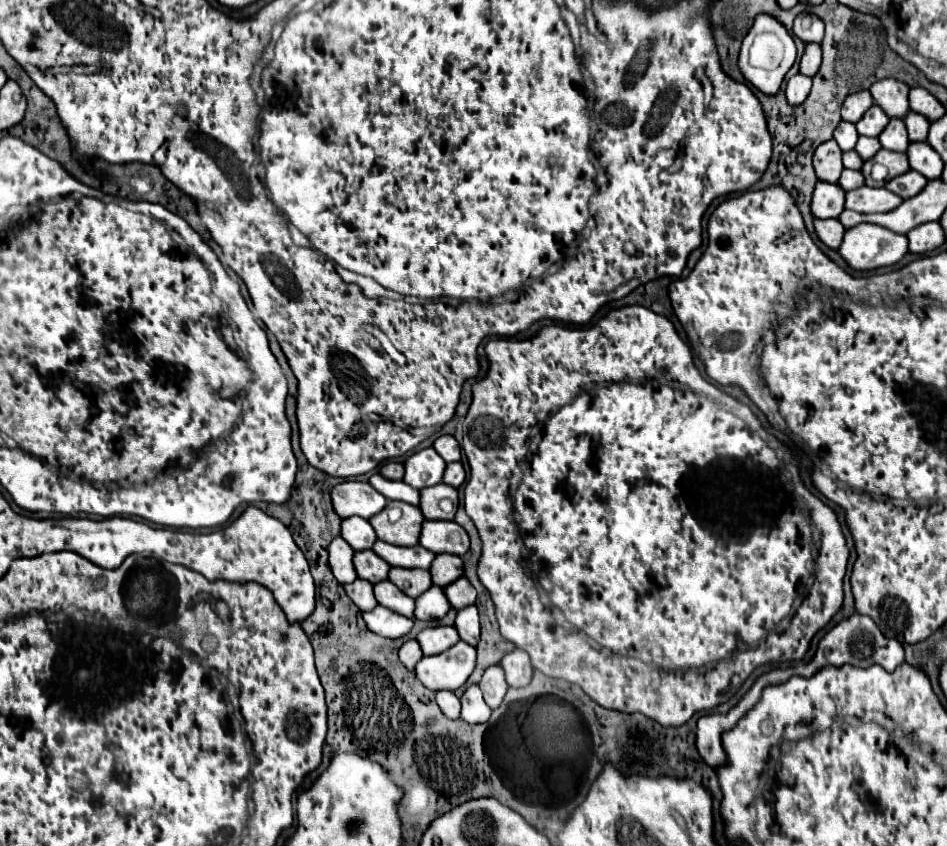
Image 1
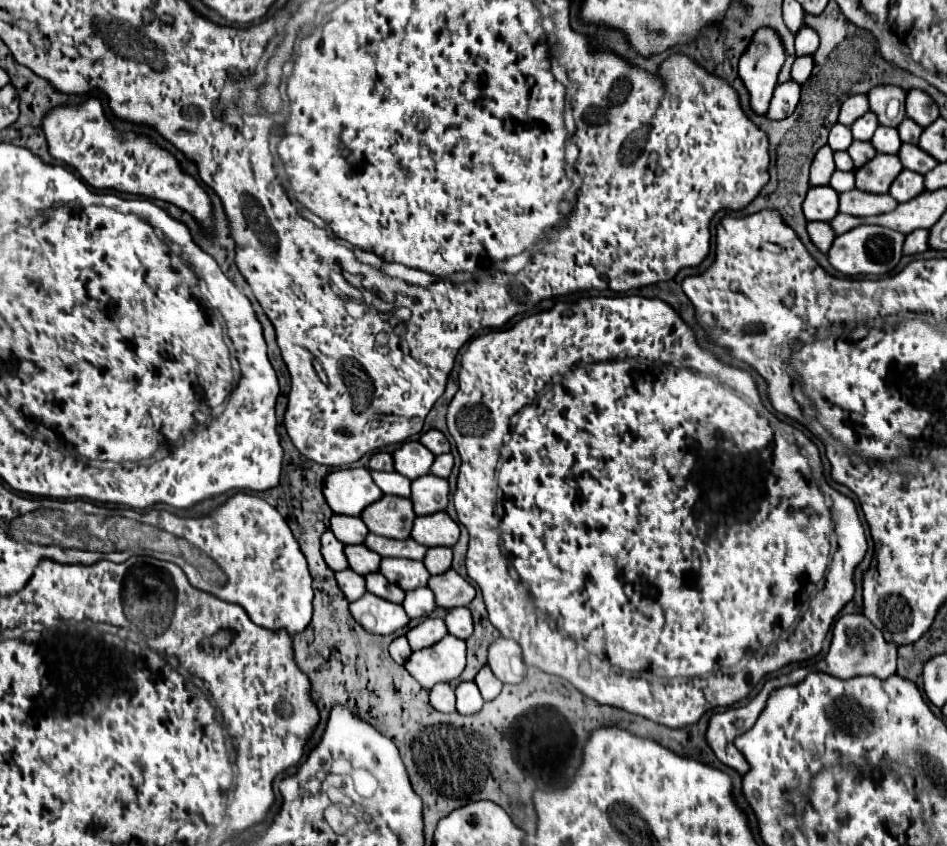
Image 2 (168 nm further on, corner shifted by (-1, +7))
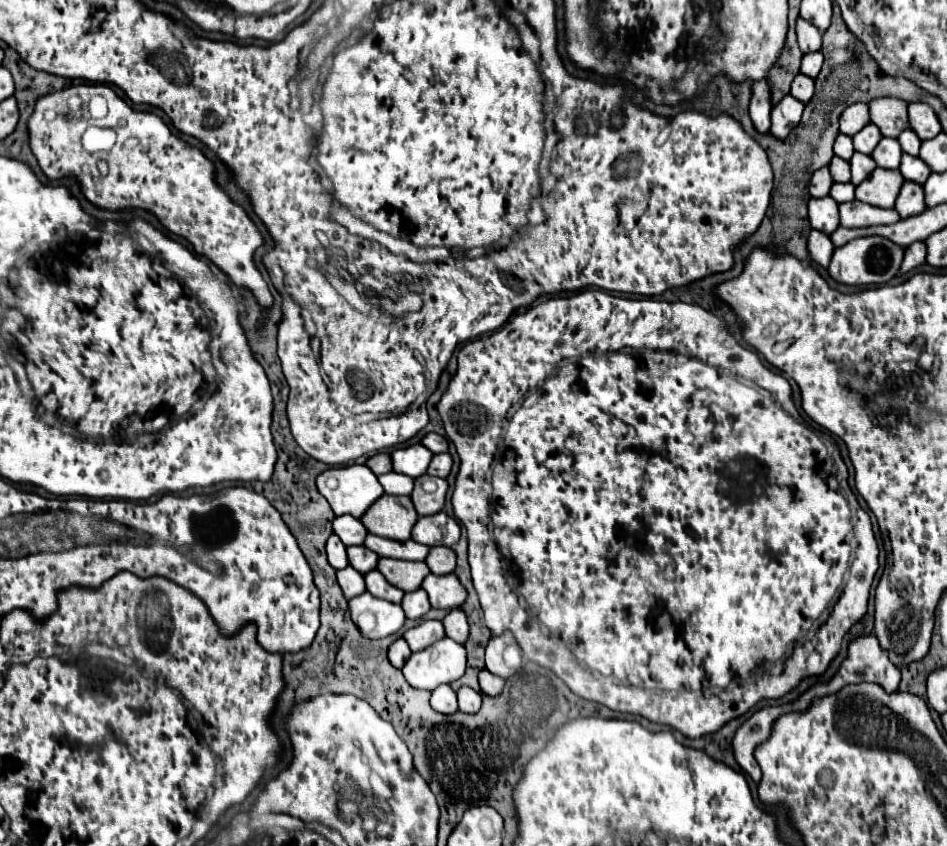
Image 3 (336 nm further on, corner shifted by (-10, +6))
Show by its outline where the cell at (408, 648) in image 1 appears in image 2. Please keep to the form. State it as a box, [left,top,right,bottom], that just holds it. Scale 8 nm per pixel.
[389,636,411,664]

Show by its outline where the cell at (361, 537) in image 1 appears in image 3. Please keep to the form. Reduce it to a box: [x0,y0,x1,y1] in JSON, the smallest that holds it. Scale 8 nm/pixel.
[332,515,368,545]

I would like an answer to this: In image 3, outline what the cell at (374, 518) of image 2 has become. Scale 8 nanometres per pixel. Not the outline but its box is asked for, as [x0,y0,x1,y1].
[360,495,418,541]

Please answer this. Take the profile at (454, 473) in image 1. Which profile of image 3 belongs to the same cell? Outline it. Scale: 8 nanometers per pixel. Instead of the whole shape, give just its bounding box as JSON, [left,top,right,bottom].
[428,453,452,477]

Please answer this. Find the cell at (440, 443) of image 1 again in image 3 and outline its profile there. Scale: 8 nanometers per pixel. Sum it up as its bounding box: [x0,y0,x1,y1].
[422,433,448,453]

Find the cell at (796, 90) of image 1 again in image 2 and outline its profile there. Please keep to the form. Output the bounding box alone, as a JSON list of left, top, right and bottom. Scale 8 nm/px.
[767,80,801,120]

